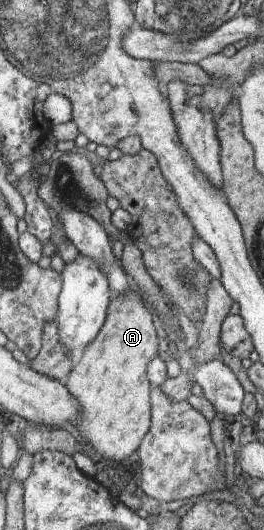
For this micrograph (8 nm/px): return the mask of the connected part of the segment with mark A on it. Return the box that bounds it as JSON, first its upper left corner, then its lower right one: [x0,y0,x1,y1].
[65,288,161,464]

